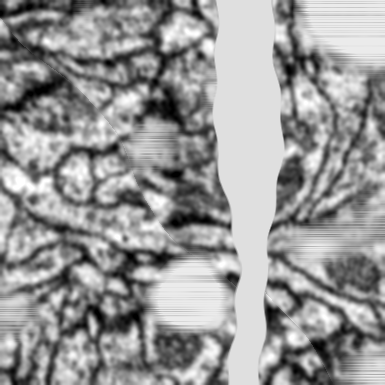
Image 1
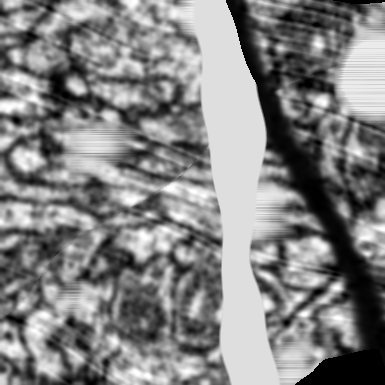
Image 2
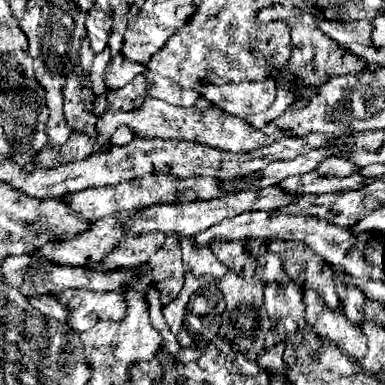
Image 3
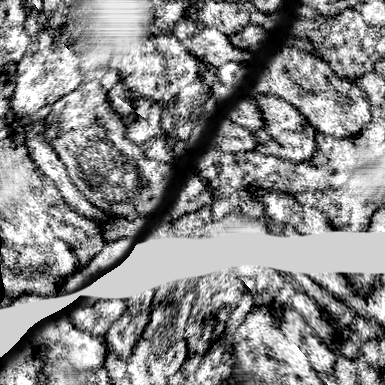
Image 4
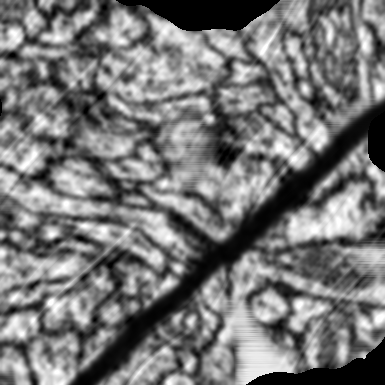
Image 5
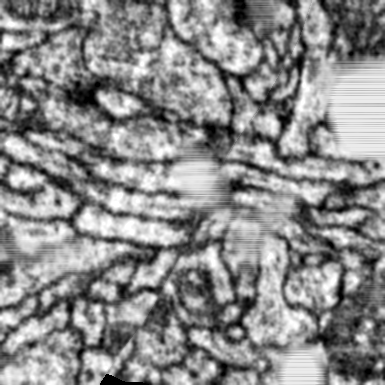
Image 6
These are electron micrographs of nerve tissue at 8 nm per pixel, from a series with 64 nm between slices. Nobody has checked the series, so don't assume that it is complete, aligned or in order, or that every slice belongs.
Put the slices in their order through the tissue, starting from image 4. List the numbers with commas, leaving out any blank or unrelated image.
4, 1, 5, 2, 3, 6

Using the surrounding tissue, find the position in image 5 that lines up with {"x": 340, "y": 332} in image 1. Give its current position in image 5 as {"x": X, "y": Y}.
{"x": 323, "y": 329}

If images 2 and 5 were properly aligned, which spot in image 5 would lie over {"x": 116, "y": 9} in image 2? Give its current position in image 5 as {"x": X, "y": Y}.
{"x": 137, "y": 28}

